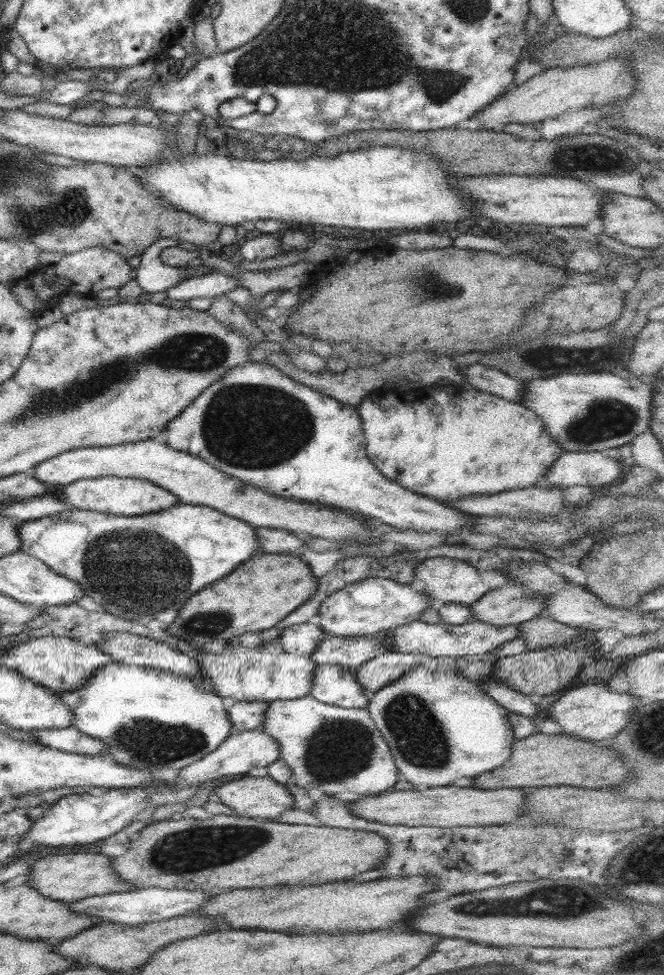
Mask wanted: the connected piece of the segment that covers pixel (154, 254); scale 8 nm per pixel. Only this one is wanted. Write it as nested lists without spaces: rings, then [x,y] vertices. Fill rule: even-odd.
[[[160,238],[151,244],[141,254],[139,268],[136,269],[136,282],[145,292],[162,292],[176,286],[179,282],[194,278],[191,276],[196,267],[186,267],[184,271],[179,267],[168,266],[159,259],[162,249],[177,246],[177,238]]]

